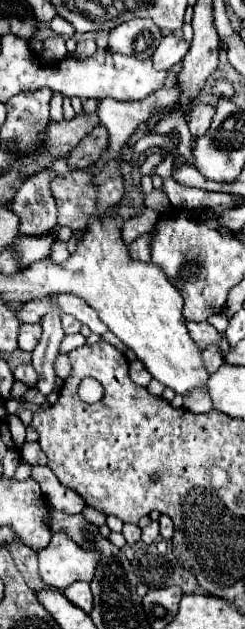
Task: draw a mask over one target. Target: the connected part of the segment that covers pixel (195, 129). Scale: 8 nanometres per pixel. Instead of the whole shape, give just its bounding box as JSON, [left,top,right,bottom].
[189,103,215,137]

